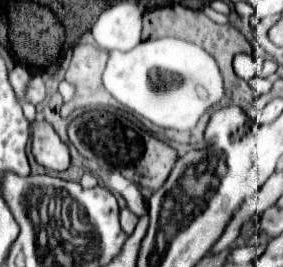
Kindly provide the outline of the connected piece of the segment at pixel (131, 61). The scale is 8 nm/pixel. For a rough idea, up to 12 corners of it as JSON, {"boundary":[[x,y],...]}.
{"boundary":[[159,38],[109,52],[103,84],[155,126],[223,98],[211,54]]}

